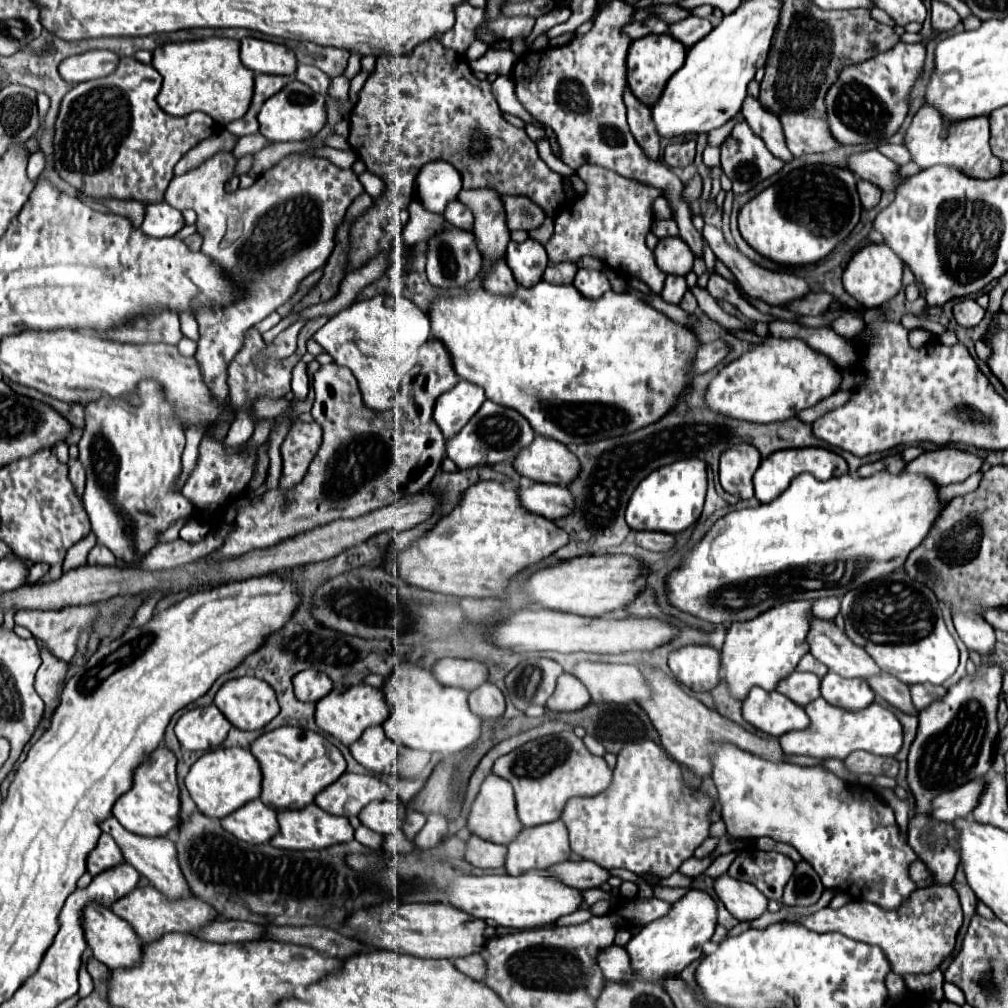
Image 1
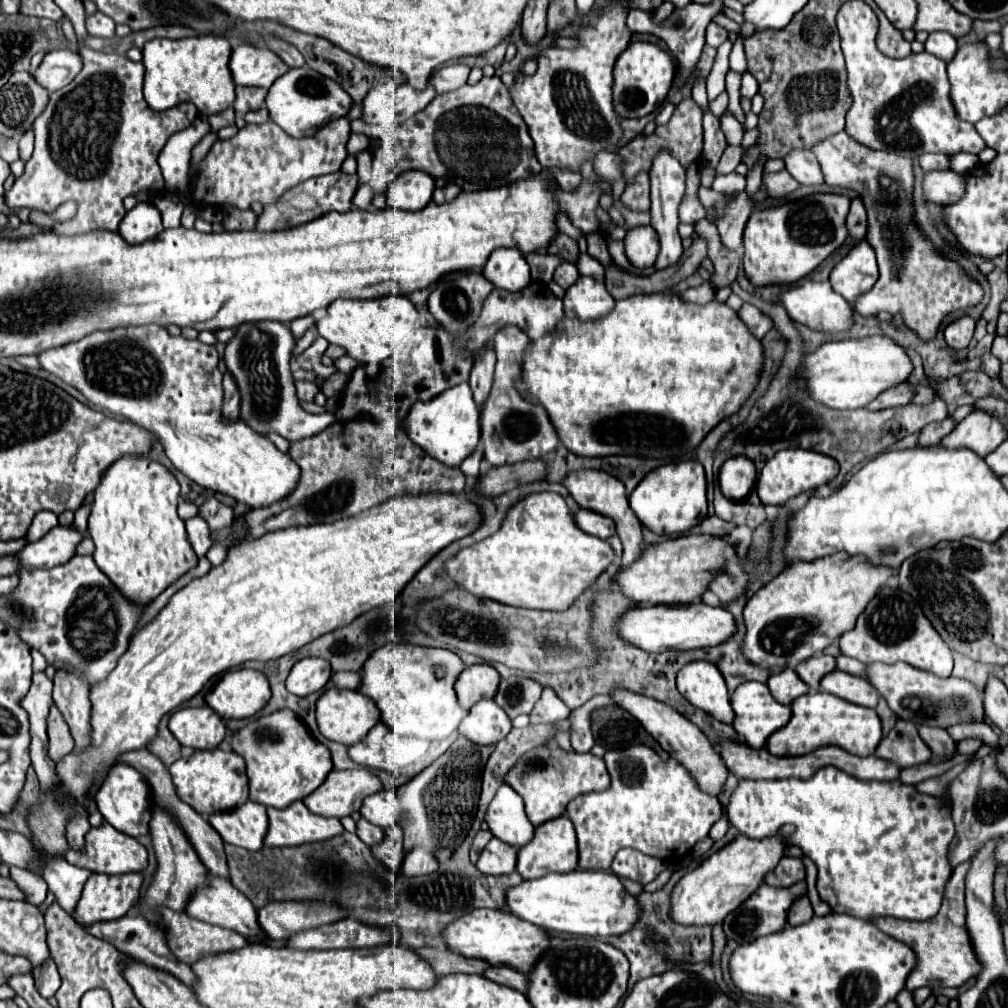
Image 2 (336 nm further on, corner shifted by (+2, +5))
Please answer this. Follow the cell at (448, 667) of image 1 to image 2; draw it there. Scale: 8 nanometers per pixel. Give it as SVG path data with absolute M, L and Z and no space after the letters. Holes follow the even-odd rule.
M487 663L467 667L455 683L459 705L463 709L471 709L481 699L493 699L497 693L499 681L501 681L499 673Z

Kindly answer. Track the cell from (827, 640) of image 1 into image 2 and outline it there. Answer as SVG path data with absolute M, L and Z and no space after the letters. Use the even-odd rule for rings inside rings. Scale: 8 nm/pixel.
M907 663L867 665L867 679L887 699L889 707L897 713L897 717L905 721L913 721L917 727L925 723L947 729L949 725L957 725L957 723L985 721L981 689L977 689L977 685L973 685L967 679L959 679L959 677L941 679L929 671L921 671Z

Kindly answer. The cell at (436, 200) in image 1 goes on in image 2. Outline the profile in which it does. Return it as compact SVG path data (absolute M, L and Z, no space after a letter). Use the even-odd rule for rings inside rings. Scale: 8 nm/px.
M421 171L401 173L387 189L387 205L401 211L421 211L433 197L435 179Z

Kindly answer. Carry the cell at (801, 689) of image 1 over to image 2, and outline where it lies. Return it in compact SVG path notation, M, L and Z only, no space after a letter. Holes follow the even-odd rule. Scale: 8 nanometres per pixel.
M783 669L779 673L773 673L767 681L767 687L771 689L771 695L781 703L781 705L791 705L795 697L801 697L809 693L807 685L797 677L793 669Z

